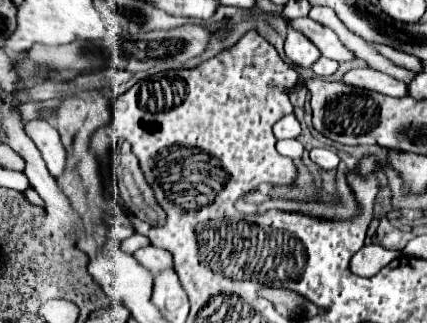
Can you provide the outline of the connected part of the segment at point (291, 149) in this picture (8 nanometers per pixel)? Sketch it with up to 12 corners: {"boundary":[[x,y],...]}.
{"boundary":[[297,139],[277,141],[277,151],[301,159],[305,149]]}

